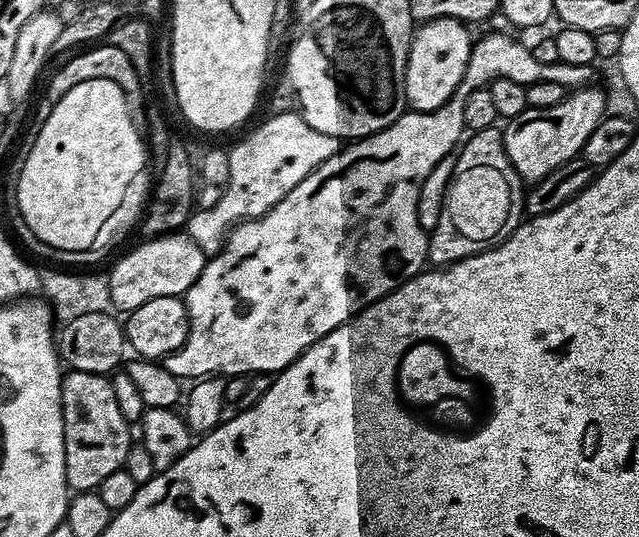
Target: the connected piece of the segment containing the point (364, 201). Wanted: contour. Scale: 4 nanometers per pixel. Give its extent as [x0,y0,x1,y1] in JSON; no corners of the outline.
[162,33,595,379]

